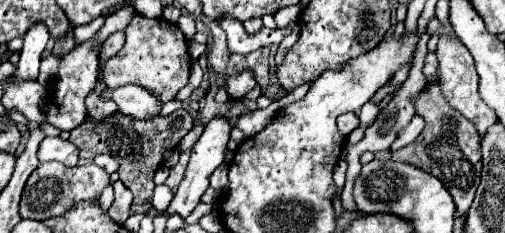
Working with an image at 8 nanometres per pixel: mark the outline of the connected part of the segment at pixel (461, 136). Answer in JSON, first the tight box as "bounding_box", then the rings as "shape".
{"bounding_box":[392,86,482,216],"shape":[[[426,86],[416,98],[416,114],[426,120],[422,134],[408,146],[392,152],[392,160],[412,164],[432,176],[436,176],[452,194],[458,212],[464,216],[474,200],[474,192],[480,184],[482,156],[480,156],[480,134],[472,122],[468,122],[460,112],[450,108],[440,94],[440,86]]]}

